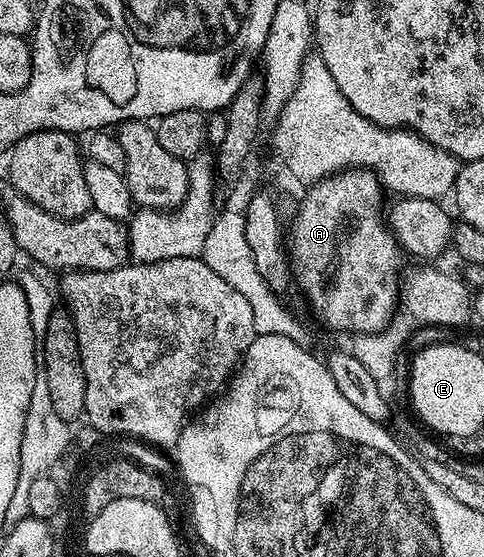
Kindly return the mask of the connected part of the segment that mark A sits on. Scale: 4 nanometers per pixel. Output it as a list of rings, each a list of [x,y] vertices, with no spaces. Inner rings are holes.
[[[352,167],[321,179],[307,191],[310,192],[301,196],[298,212],[288,223],[288,258],[293,282],[310,302],[311,313],[324,326],[334,331],[353,333],[384,330],[400,307],[400,276],[404,271],[404,255],[397,237],[388,230],[384,218],[382,182],[373,171],[365,167]]]

